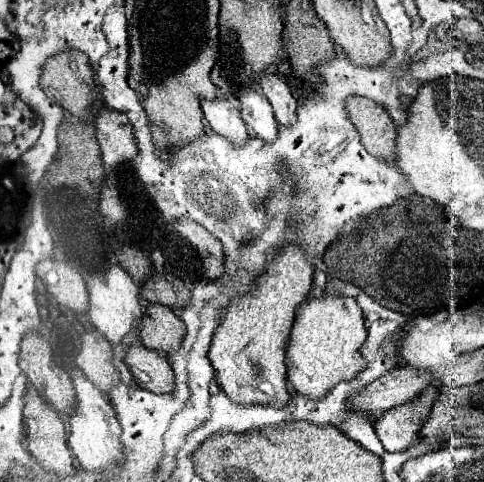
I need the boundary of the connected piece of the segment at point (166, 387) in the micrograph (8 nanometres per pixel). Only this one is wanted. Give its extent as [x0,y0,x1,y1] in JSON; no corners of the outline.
[124,345,174,393]

